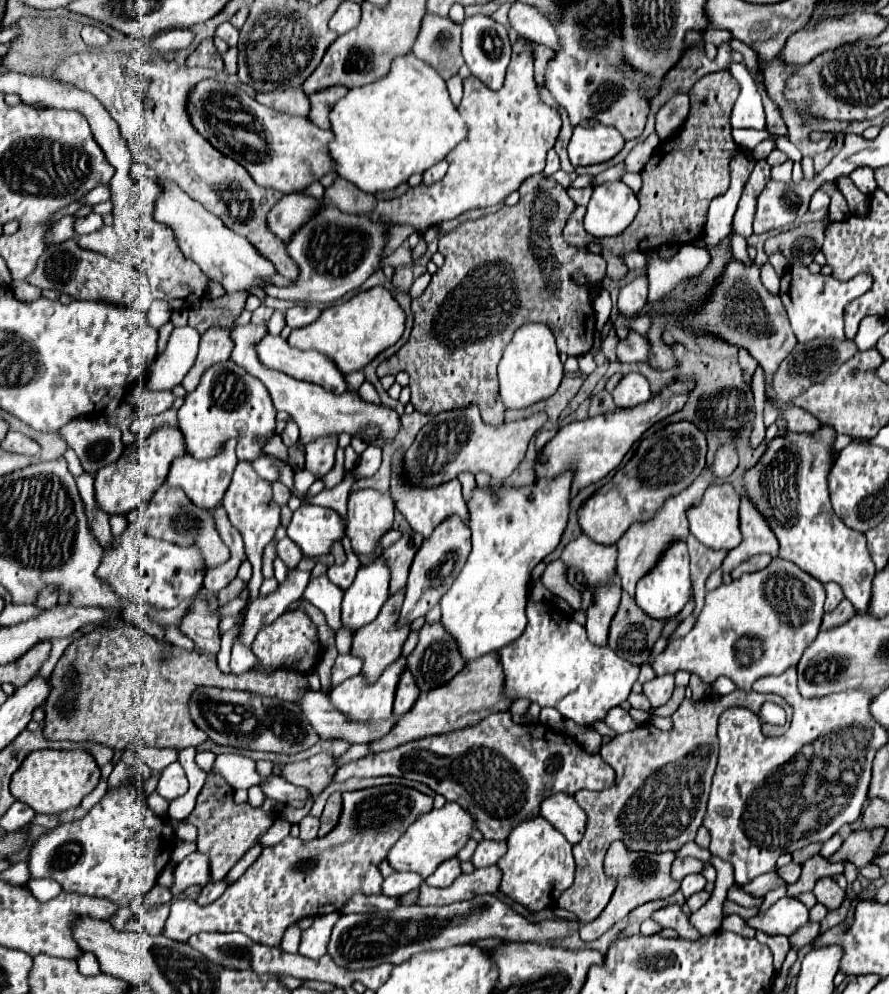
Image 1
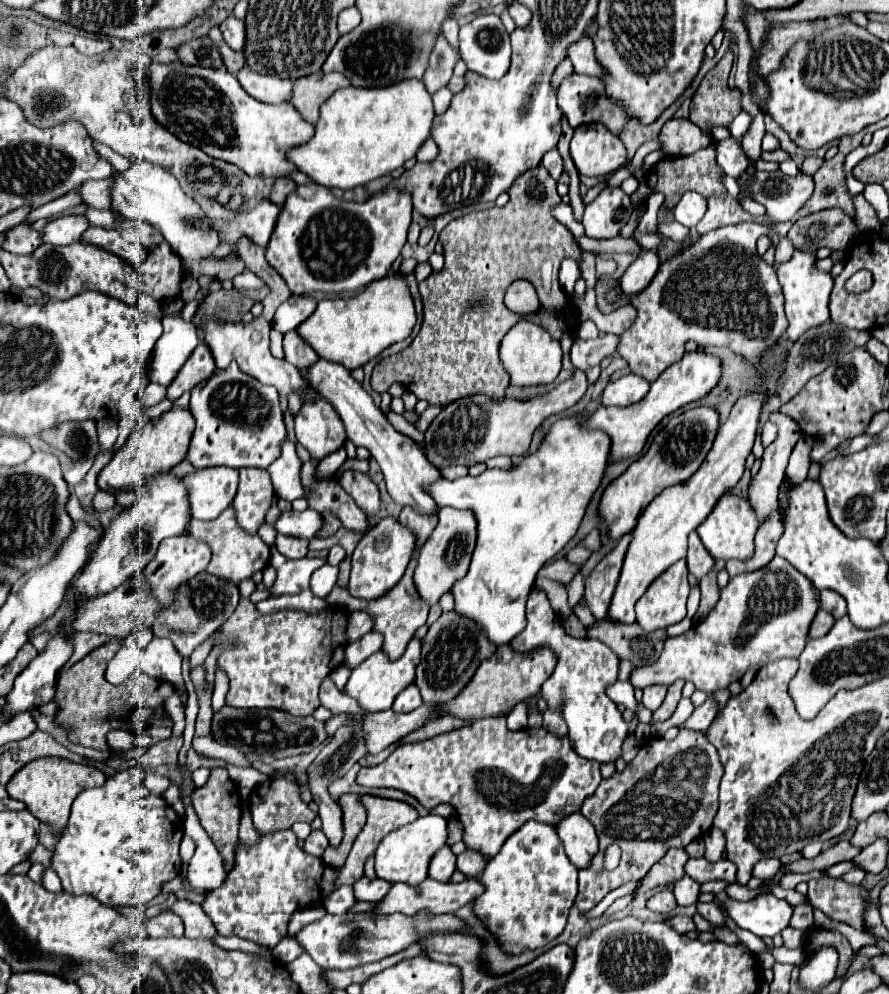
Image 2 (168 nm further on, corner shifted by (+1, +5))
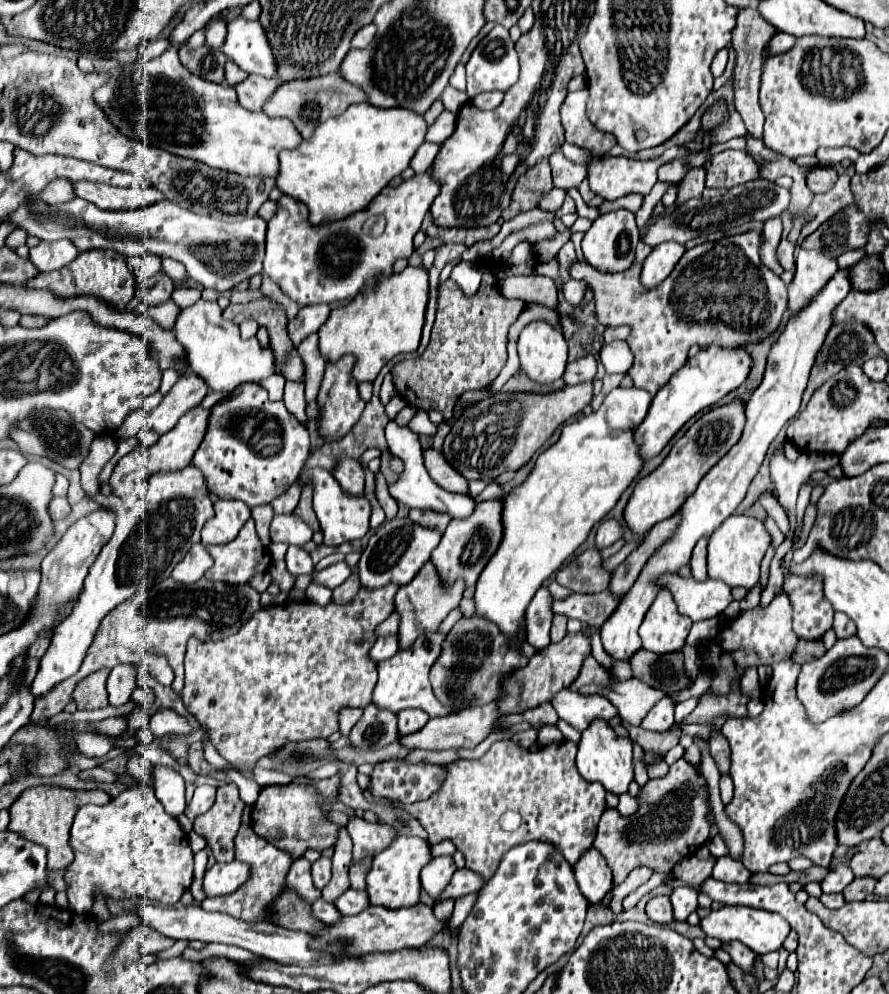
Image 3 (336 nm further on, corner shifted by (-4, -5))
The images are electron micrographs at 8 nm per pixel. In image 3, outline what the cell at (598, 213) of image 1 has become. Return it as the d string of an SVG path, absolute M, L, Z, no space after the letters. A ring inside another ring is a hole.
M616 210L616 212L610 212L610 214L602 214L600 218L594 220L592 228L584 234L582 254L584 254L584 260L594 270L598 270L602 274L624 272L634 262L638 240L640 240L640 234L638 234L638 226L634 222L634 214L628 212L628 210Z

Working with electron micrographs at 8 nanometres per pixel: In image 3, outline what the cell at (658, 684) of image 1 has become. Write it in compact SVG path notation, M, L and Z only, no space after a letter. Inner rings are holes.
M662 698L654 704L654 708L648 712L648 716L642 720L644 730L652 732L664 732L674 724L674 702L670 698Z

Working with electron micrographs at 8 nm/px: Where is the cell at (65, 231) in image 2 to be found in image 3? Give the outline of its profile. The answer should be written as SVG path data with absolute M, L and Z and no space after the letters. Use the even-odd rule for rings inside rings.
M56 240L56 242L40 242L38 246L30 248L28 260L42 272L52 272L64 268L72 258L78 256L78 250L70 246L66 240Z

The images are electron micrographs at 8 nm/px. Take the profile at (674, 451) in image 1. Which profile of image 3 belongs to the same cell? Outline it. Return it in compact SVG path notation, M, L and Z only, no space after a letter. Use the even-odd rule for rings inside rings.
M732 400L730 404L712 408L704 416L700 416L690 430L676 440L672 446L668 458L646 478L642 478L636 488L632 498L628 500L628 506L624 510L626 524L632 528L634 534L644 536L654 524L674 516L684 500L694 494L698 482L706 476L706 472L722 458L728 454L730 446L738 442L742 436L746 424L746 414L744 414L744 402L742 400Z

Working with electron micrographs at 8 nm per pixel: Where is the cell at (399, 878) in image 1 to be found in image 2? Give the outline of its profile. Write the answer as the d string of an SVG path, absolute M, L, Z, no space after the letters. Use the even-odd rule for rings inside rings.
M363 876L353 888L355 888L355 898L357 900L369 900L369 902L377 902L381 898L387 896L389 888L393 884L383 880L383 878L375 878L375 880L369 880L367 876Z

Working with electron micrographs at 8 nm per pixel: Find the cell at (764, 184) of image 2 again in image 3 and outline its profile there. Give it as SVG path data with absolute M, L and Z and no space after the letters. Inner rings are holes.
M752 180L752 182L746 182L746 184L734 186L724 196L716 196L712 200L690 198L688 202L684 202L680 206L666 208L664 216L656 218L646 228L646 232L642 236L642 242L648 244L650 248L658 246L660 242L668 242L668 240L686 244L688 240L698 238L698 236L706 236L714 230L726 232L726 230L730 230L734 226L740 226L740 224L744 224L746 220L752 220L752 218L764 222L772 216L780 216L784 210L788 210L788 204L790 204L790 192L786 188L780 188L780 186L776 186L772 182L766 182L766 180Z

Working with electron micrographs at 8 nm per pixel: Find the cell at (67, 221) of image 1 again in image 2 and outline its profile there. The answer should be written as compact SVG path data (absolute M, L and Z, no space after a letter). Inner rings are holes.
M19 224L7 232L7 242L3 244L5 250L15 254L31 254L35 248L41 246L41 232L33 230L27 224Z

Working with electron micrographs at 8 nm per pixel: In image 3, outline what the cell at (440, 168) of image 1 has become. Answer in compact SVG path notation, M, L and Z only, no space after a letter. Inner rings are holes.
M424 142L424 144L416 150L416 154L414 154L412 162L410 162L410 168L412 168L416 174L426 172L426 168L432 166L436 154L440 152L440 146L442 146L442 144L430 144L430 142Z

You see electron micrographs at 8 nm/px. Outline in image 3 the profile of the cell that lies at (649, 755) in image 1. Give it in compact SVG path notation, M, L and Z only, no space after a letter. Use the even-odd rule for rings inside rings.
M684 758L670 766L666 778L650 780L642 788L638 802L640 812L630 818L622 818L618 810L608 808L600 818L598 834L594 840L594 848L604 856L604 860L612 868L614 884L624 882L626 876L638 866L650 866L656 870L654 876L644 886L640 886L638 890L624 898L624 910L630 910L648 890L660 886L664 878L672 872L672 866L686 858L686 854L694 854L698 848L702 848L710 832L710 824L706 820L708 812L706 782L702 774L696 768L692 768Z

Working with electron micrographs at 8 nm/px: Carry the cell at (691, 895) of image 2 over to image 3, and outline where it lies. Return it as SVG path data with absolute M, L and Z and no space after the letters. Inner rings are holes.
M688 886L674 888L672 896L670 896L672 910L674 910L674 920L686 920L698 908L696 898L698 898L698 894Z

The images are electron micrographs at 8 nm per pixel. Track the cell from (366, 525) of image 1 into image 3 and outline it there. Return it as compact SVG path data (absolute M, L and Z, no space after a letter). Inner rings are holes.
M340 458L336 466L330 470L330 474L338 480L338 484L350 492L350 494L362 494L364 492L364 470L358 460L352 458Z

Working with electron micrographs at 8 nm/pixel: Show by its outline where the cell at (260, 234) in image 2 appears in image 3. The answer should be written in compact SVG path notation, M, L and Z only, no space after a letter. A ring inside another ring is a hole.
M74 198L58 206L44 202L20 206L6 218L6 222L14 224L20 230L26 230L28 236L36 236L42 242L66 238L78 250L100 248L114 250L124 256L144 256L148 252L158 258L172 258L182 262L190 278L194 278L202 288L216 288L218 292L232 290L242 280L262 272L266 222L260 216L230 224L210 216L194 214L168 200L138 210L104 212L100 208L94 208L90 202Z

